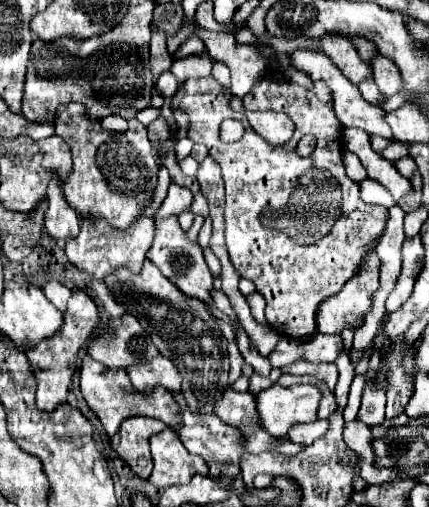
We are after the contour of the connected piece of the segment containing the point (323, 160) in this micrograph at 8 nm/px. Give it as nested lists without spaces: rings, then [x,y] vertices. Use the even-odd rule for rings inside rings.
[[[267,71],[261,75],[253,91],[245,95],[243,107],[247,111],[279,111],[293,119],[295,133],[283,145],[273,145],[265,141],[247,121],[245,115],[229,109],[227,99],[223,99],[221,83],[217,83],[211,75],[201,79],[185,81],[175,97],[171,99],[171,109],[181,109],[189,115],[187,137],[193,143],[205,143],[209,155],[221,165],[227,205],[225,205],[225,239],[233,267],[241,277],[251,279],[257,291],[265,297],[267,323],[293,339],[305,339],[315,335],[315,309],[331,296],[337,295],[345,281],[357,271],[363,255],[375,247],[387,219],[387,209],[381,205],[369,205],[359,197],[359,185],[345,175],[341,163],[341,131],[343,125],[337,121],[333,113],[333,97],[331,89],[325,81],[315,81],[313,89],[303,89],[283,77],[277,71]],[[221,119],[239,119],[245,127],[243,139],[235,143],[223,143],[219,139]],[[303,135],[315,135],[317,147],[311,155],[297,155],[297,143]]]

